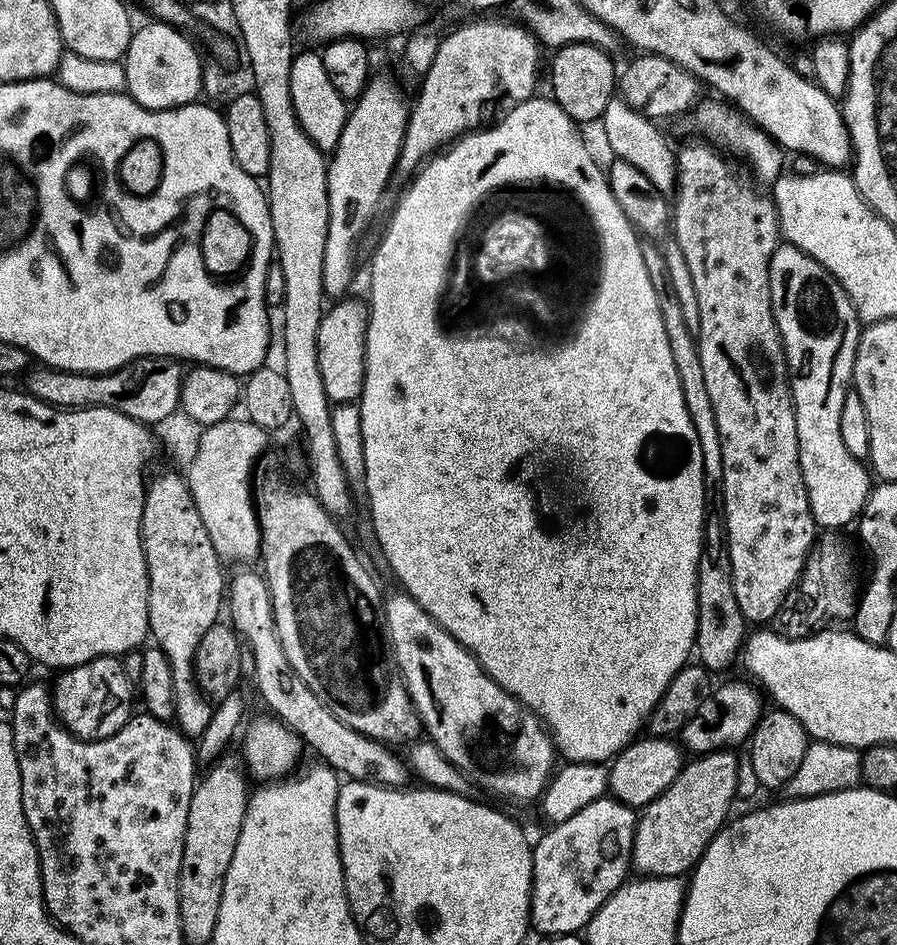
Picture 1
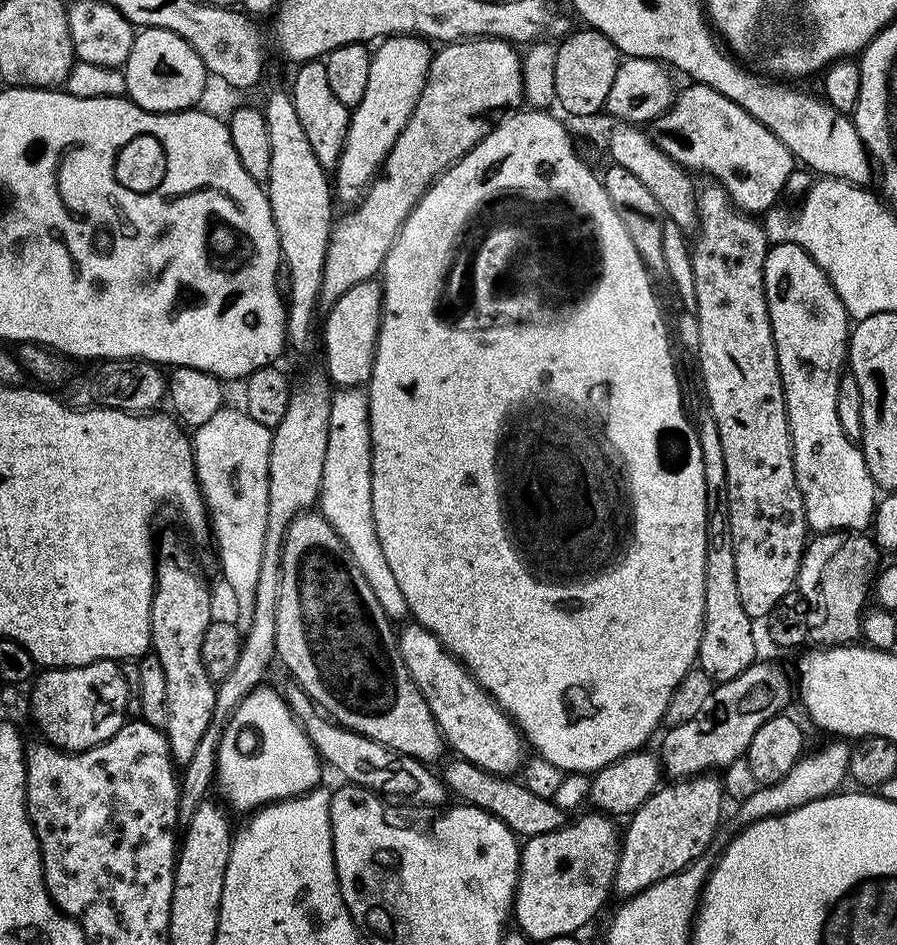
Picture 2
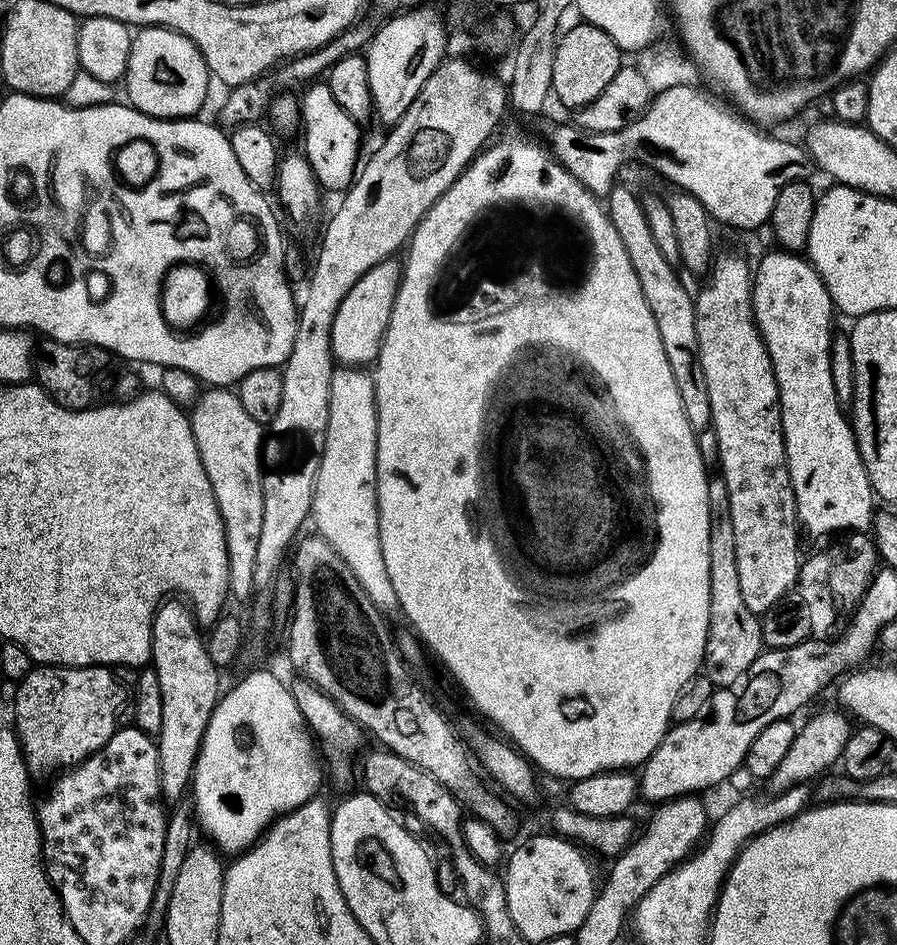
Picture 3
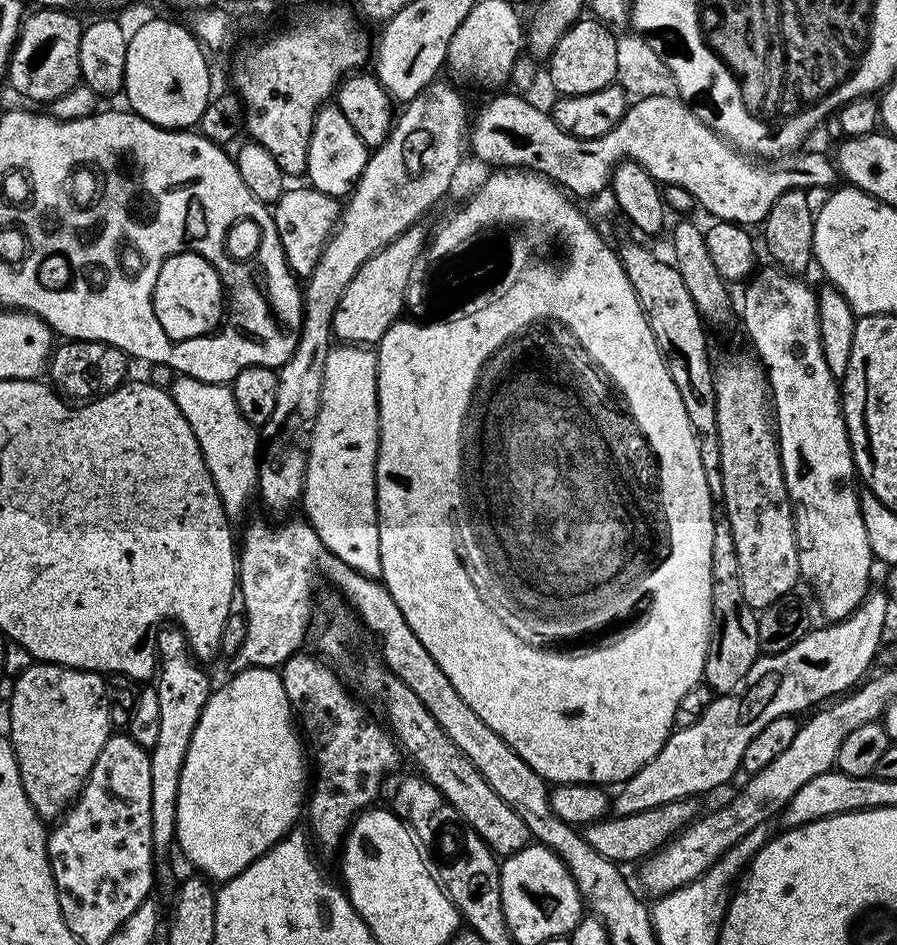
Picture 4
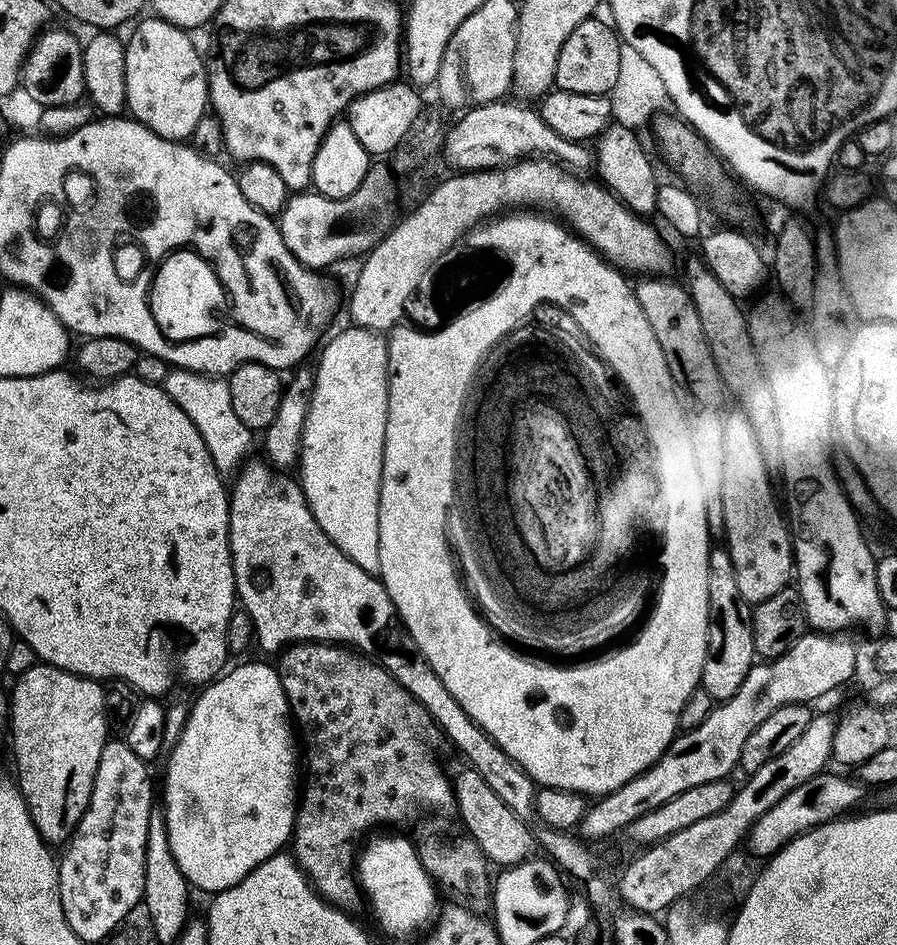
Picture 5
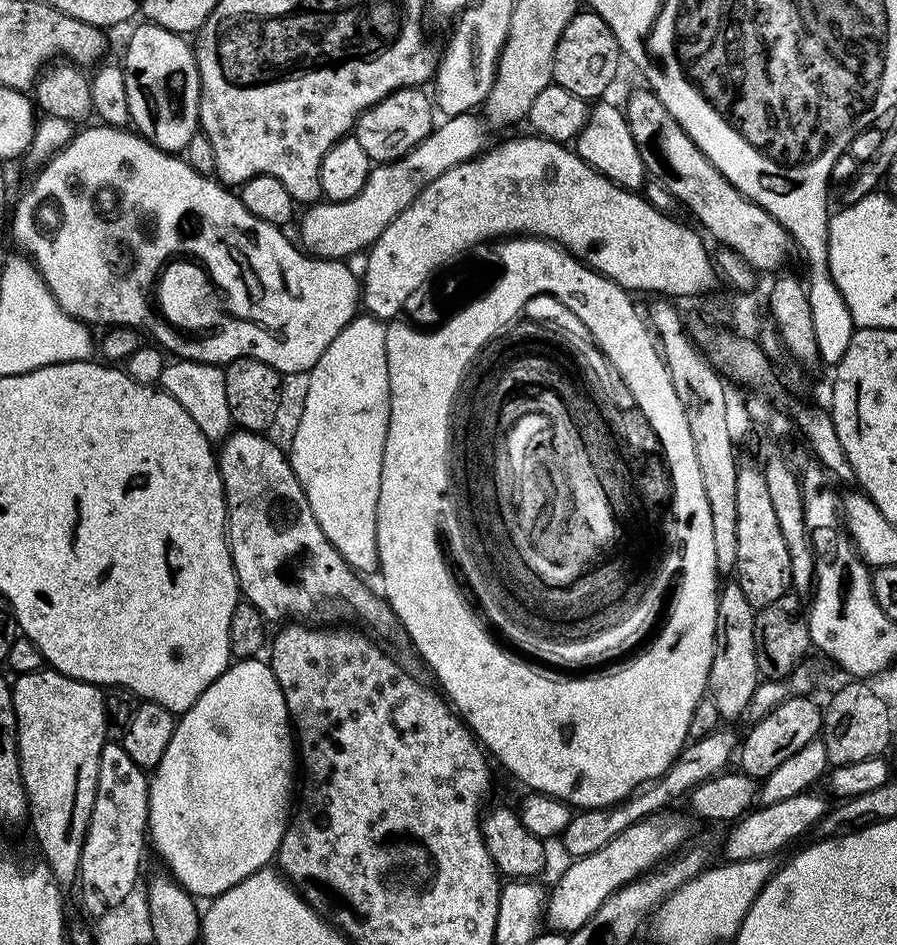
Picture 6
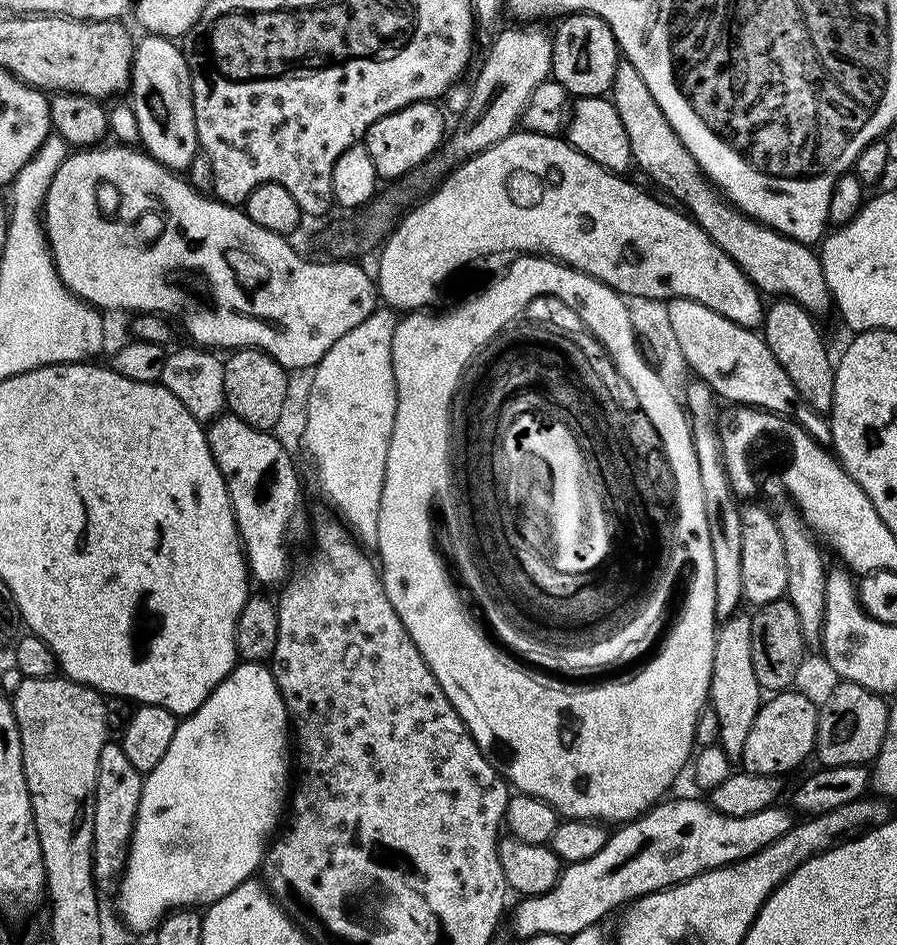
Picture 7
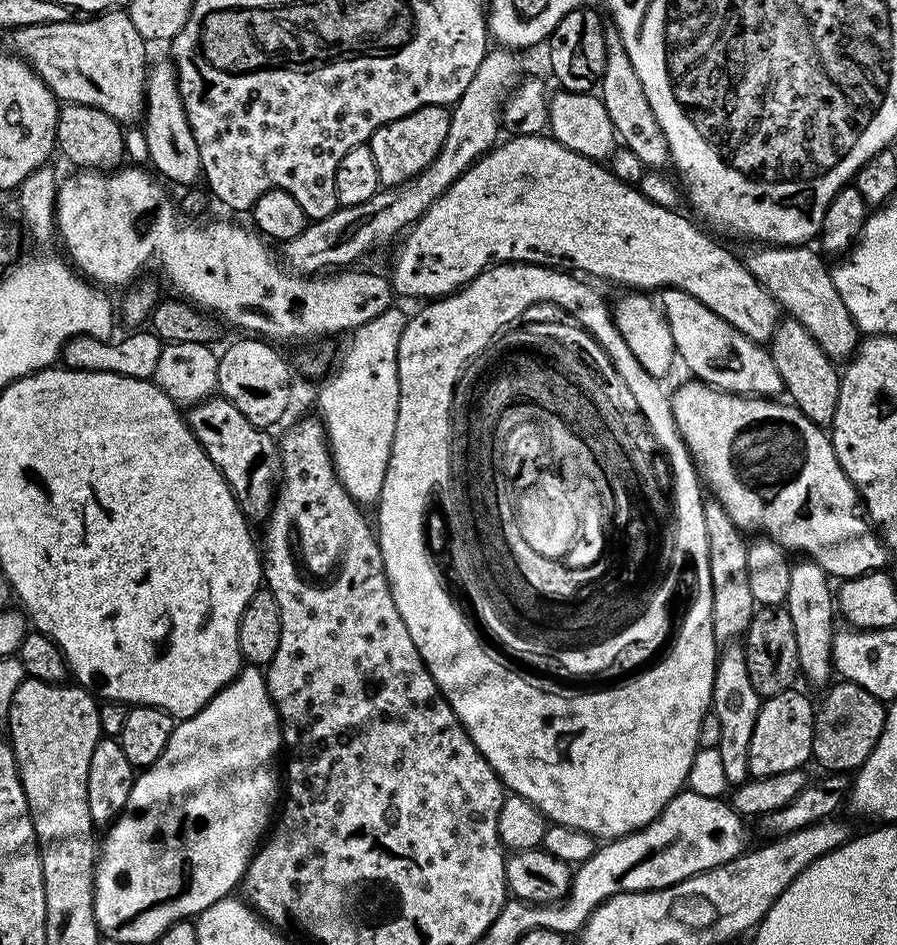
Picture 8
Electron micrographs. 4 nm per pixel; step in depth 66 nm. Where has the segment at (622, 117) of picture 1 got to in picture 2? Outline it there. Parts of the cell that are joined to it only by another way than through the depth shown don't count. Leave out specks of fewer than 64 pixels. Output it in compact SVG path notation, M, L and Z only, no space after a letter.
M623 122L615 125L616 129L608 136L608 152L612 155L610 158L612 164L622 166L626 170L630 170L630 174L636 175L650 189L650 194L654 194L654 202L657 209L667 219L673 220L678 227L685 230L695 229L698 223L698 217L696 214L696 197L698 195L697 185L692 185L690 172L687 168L684 168L678 162L669 158L666 153L662 151L648 132L644 133L645 129L640 126L633 126L625 124Z

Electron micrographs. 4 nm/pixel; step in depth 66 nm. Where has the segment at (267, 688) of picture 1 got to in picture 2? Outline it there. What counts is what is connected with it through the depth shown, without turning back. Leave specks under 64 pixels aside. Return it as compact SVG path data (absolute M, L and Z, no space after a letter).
M288 682L288 685L282 688L282 695L292 713L304 727L304 733L310 738L321 761L327 767L329 764L338 775L345 776L343 779L347 783L367 788L369 792L374 792L381 798L409 796L416 804L440 804L444 799L449 799L450 793L445 788L443 779L437 773L435 776L428 769L431 767L425 761L416 760L413 756L402 754L362 734L351 732L349 728L343 728L335 720L321 714L317 705L312 703L310 697L295 682Z

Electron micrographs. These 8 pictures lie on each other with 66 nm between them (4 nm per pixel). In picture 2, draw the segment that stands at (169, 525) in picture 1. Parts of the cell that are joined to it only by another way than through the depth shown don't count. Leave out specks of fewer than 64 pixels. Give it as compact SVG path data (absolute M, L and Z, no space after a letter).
M176 536L159 537L158 556L164 561L155 565L156 583L152 593L152 643L151 655L162 662L162 671L166 674L166 726L163 733L168 738L173 761L183 766L194 758L194 750L198 750L198 742L202 742L202 734L206 734L206 726L214 718L214 698L216 684L206 674L206 666L202 666L202 634L211 626L214 619L212 613L212 596L206 585L200 581L198 573L192 569L184 548Z

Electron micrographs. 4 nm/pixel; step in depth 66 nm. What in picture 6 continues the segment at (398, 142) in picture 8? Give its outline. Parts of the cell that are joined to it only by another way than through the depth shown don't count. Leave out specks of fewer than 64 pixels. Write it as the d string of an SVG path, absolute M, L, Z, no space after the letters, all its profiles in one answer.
M423 87L399 88L385 100L378 102L356 119L354 135L358 146L366 150L369 161L390 164L403 158L412 148L418 146L434 129L433 97Z

